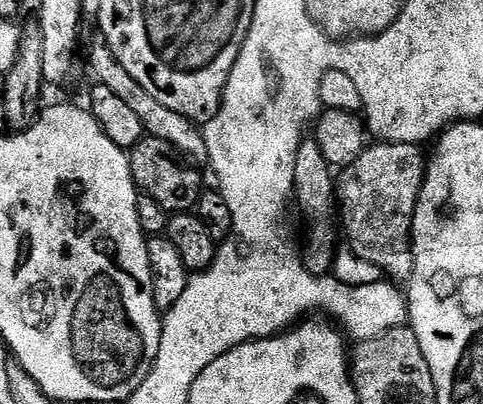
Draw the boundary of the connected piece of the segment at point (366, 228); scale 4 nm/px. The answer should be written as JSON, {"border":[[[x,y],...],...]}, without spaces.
{"border":[[[378,141],[370,145],[355,160],[355,164],[344,167],[337,178],[337,200],[339,218],[343,223],[343,234],[349,237],[348,249],[375,268],[381,270],[386,279],[397,284],[408,283],[413,271],[413,223],[415,221],[415,204],[423,188],[427,154],[421,146],[395,144]]]}

